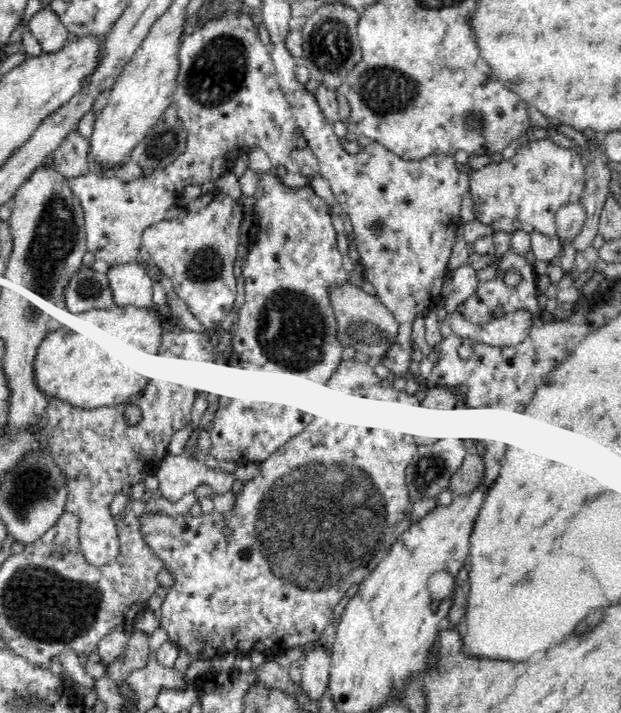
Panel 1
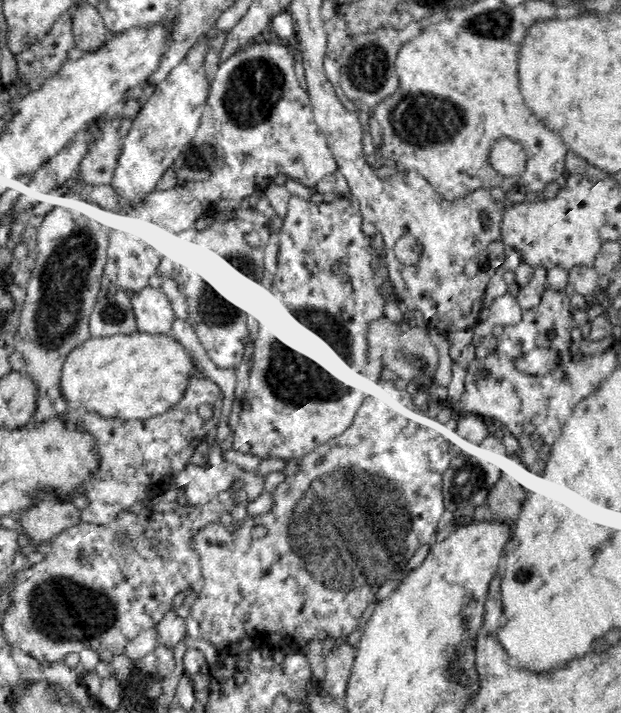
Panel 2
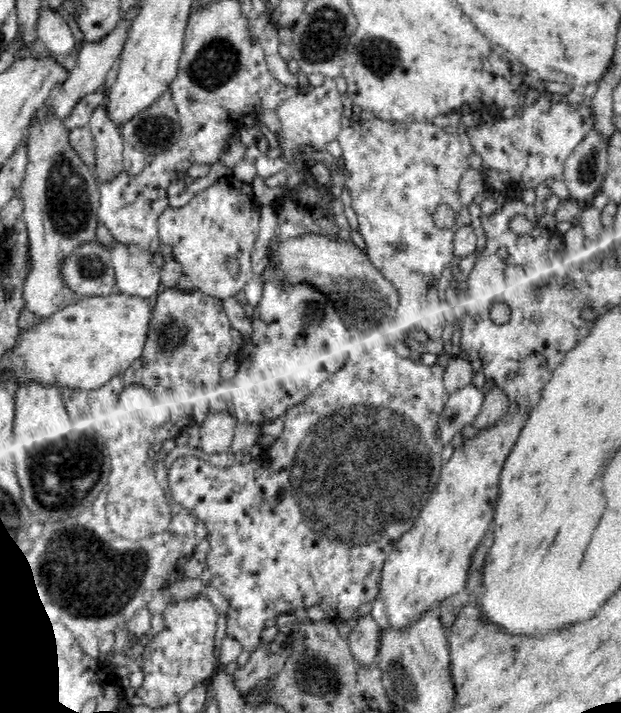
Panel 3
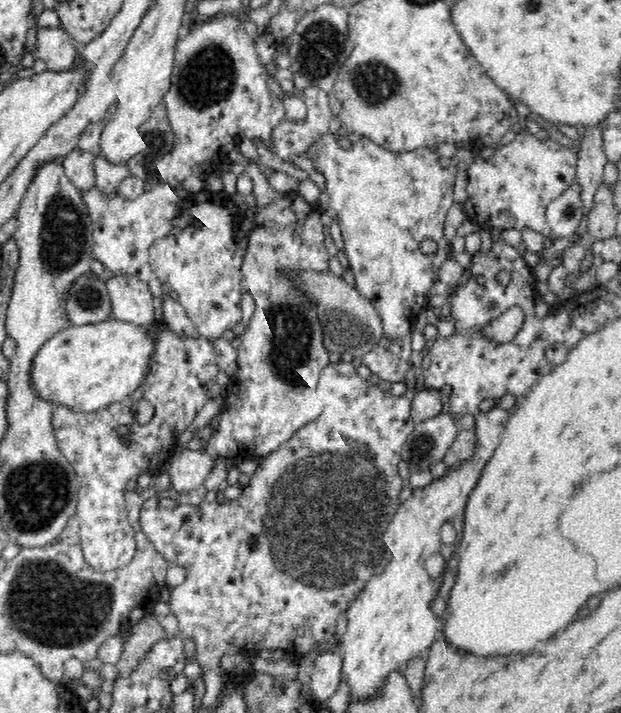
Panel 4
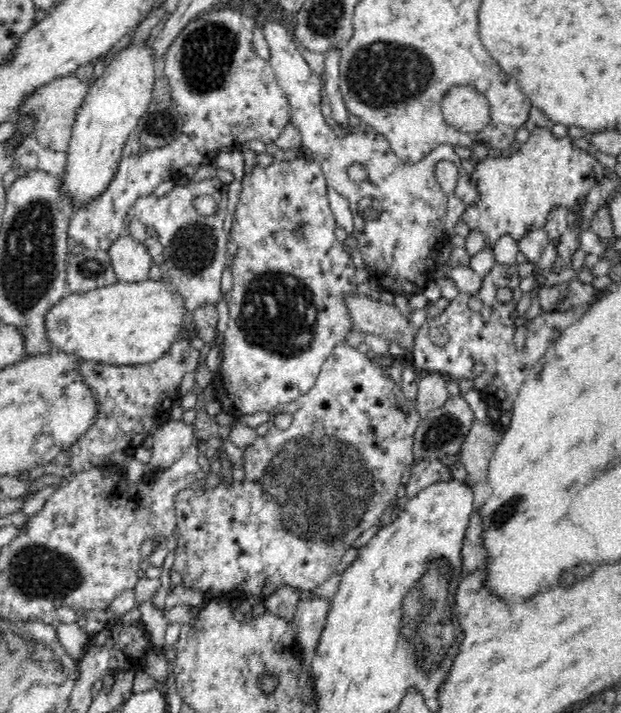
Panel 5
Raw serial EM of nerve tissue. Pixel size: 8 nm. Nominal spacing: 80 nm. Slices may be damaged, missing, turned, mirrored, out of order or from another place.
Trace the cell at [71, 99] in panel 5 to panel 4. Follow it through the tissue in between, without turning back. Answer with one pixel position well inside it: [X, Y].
[80, 167]

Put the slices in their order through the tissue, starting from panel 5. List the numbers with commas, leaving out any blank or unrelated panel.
5, 2, 1, 4, 3

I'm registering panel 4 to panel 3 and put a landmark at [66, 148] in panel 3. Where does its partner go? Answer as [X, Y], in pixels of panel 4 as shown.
[65, 173]

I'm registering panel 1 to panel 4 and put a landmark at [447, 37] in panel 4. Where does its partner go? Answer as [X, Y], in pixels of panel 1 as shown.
[455, 40]

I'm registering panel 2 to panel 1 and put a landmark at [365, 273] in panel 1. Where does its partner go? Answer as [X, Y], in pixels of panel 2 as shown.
[393, 298]

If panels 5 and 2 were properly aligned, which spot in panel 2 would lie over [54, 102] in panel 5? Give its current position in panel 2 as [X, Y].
[95, 136]

